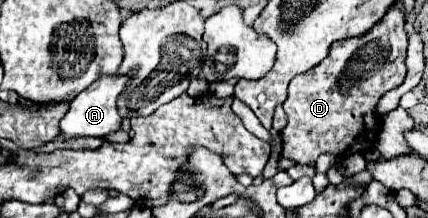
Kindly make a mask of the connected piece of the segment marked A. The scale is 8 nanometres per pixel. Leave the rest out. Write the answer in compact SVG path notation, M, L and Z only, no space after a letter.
M103 76L101 80L97 80L95 84L91 84L91 88L83 90L69 106L67 114L63 116L63 120L59 122L59 136L63 140L71 140L71 138L81 138L81 136L95 136L95 138L105 138L117 130L121 130L121 116L117 114L117 106L115 100L117 96L123 92L123 88L127 86L129 78L127 76Z

